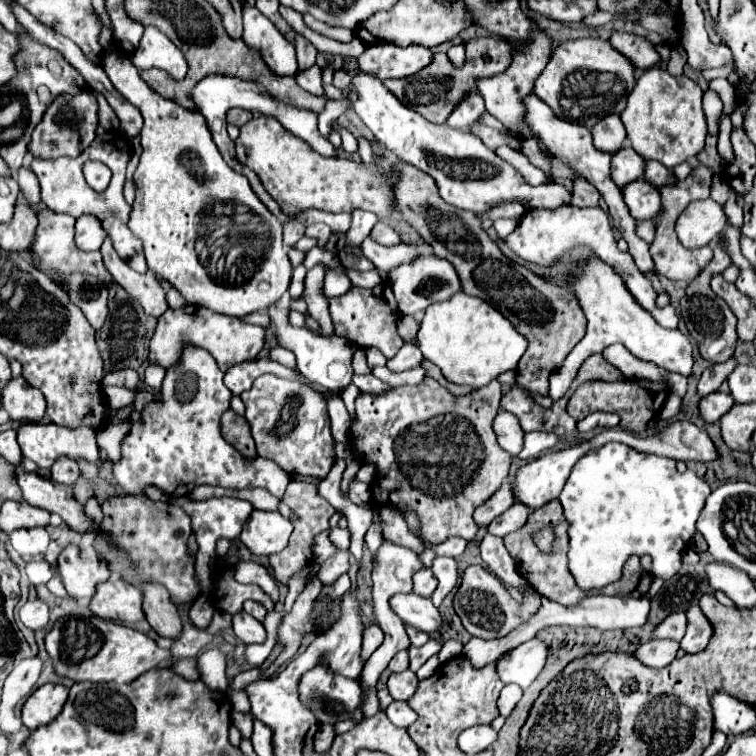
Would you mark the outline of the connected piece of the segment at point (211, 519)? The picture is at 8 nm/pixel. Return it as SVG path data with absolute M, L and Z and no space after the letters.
M176 498L172 500L174 504L180 504L186 514L192 518L192 530L196 534L196 540L198 540L198 551L196 553L196 580L200 584L200 590L206 592L210 588L210 582L212 582L212 574L216 570L215 556L216 556L216 540L218 538L236 538L240 536L240 530L244 526L244 522L248 520L248 516L252 514L252 504L246 502L246 500L240 500L240 498L218 498L218 500L202 500L202 502L194 502L194 500L188 500L188 498Z

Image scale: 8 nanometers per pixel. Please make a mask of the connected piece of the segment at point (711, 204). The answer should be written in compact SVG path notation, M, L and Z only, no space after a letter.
M712 198L694 200L676 222L676 234L682 246L702 248L718 238L726 228L726 214Z

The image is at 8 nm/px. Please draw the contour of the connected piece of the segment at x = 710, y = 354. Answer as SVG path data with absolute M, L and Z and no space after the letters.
M716 240L712 250L714 250L714 258L706 264L706 270L702 270L702 274L698 274L698 278L694 278L694 282L690 282L686 286L686 292L680 300L680 318L684 320L684 324L688 328L688 334L698 344L698 350L700 350L702 358L718 364L718 362L726 362L734 354L738 334L736 334L736 316L726 306L726 302L722 298L718 298L710 288L710 276L726 270L732 264L730 254L726 254L726 248L722 246L722 240Z

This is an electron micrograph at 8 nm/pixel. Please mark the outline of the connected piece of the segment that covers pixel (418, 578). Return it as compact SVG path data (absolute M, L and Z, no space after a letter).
M424 568L424 570L418 570L414 574L414 592L420 594L420 596L430 596L434 590L436 590L436 576L432 574L430 568Z

